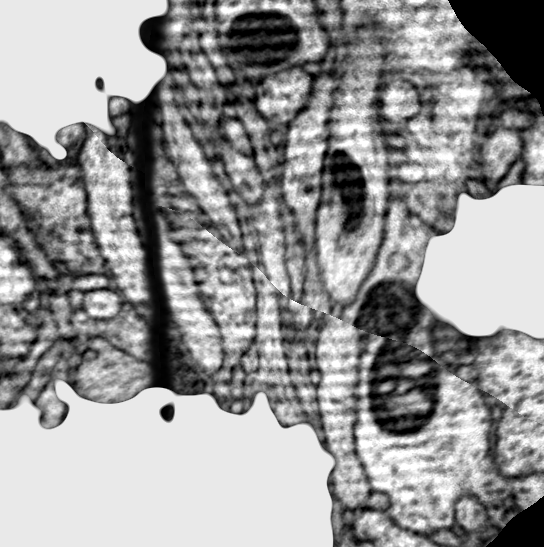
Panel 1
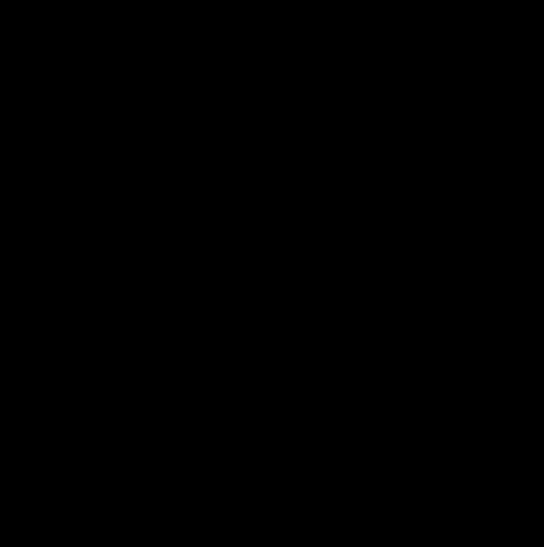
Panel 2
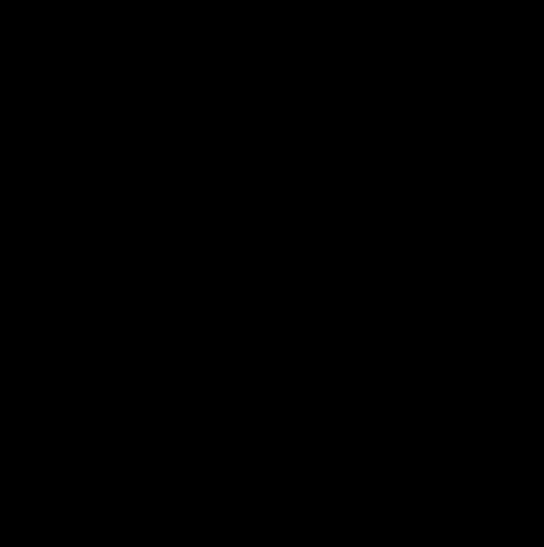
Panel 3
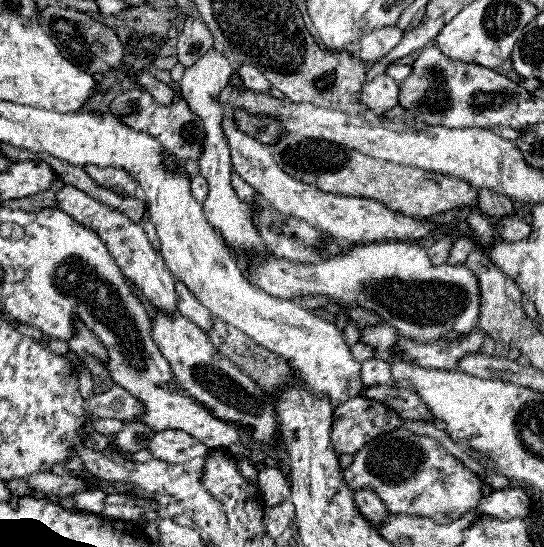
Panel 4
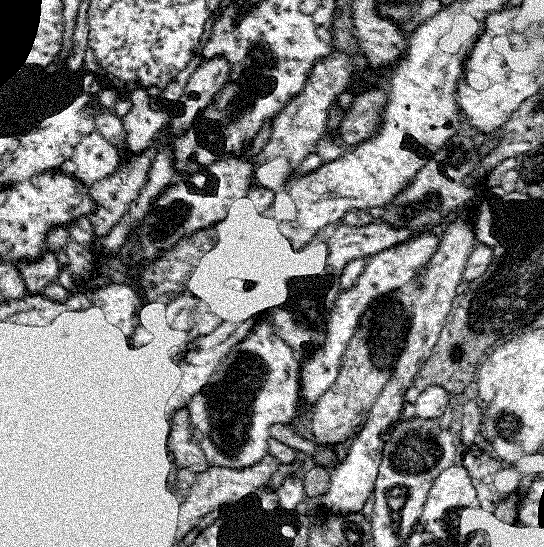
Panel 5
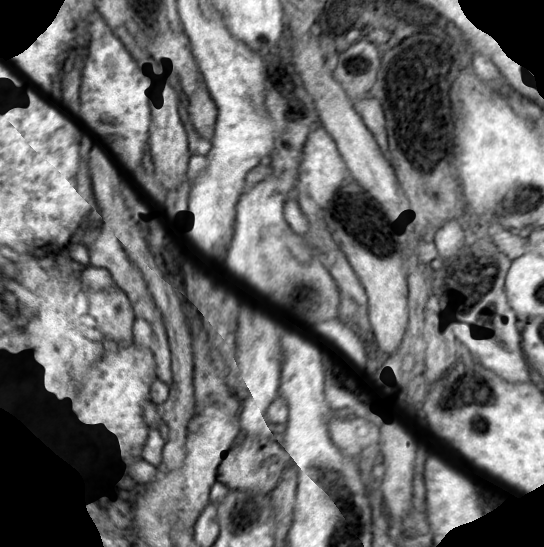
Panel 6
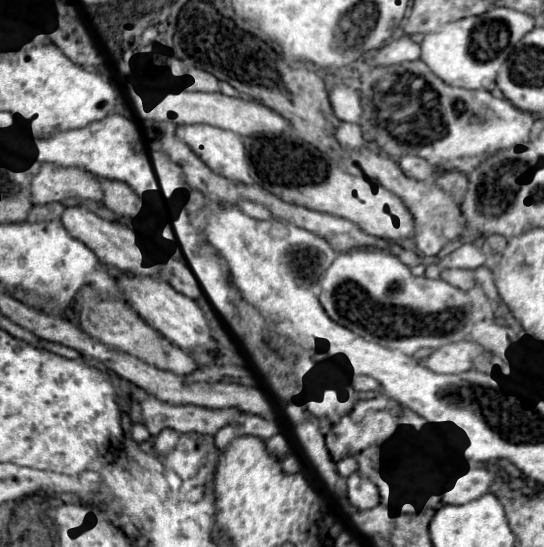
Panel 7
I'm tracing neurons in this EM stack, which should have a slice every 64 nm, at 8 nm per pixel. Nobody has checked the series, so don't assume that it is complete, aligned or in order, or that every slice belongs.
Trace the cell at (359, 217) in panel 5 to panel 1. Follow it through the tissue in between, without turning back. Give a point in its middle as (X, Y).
(249, 362)

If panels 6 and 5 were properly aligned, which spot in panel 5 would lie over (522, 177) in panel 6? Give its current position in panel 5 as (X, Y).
(521, 402)

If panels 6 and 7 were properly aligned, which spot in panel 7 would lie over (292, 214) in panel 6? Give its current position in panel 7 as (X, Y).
(249, 209)

